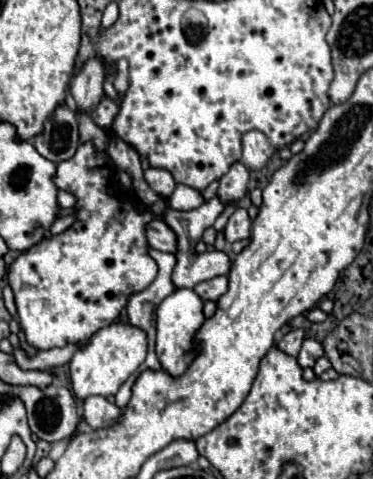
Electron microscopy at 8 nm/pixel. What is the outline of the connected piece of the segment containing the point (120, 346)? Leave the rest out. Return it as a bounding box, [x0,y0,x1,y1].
[71,322,147,400]

